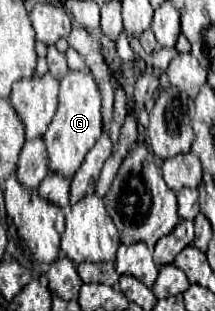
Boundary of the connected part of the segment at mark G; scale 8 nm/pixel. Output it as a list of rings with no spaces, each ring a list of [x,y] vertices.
[[[88,70],[68,72],[60,82],[58,110],[52,118],[52,124],[44,132],[44,144],[48,152],[48,168],[64,178],[72,178],[80,168],[86,152],[102,134],[102,114],[100,114],[100,90],[94,76]]]

